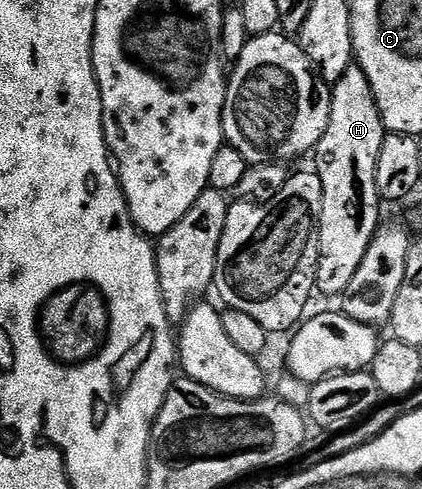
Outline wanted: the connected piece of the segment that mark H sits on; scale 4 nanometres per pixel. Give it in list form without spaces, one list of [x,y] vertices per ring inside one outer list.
[[[353,63],[331,86],[331,114],[329,127],[325,127],[325,135],[321,135],[319,144],[313,150],[315,157],[314,172],[318,173],[323,188],[323,206],[319,216],[319,262],[315,272],[315,287],[327,297],[346,294],[353,275],[361,267],[361,259],[365,259],[365,251],[369,251],[371,240],[375,238],[381,224],[379,205],[381,198],[377,191],[377,155],[381,151],[381,143],[385,136],[385,117],[381,112],[380,102],[375,100],[375,92],[371,89],[365,71],[358,63]]]

